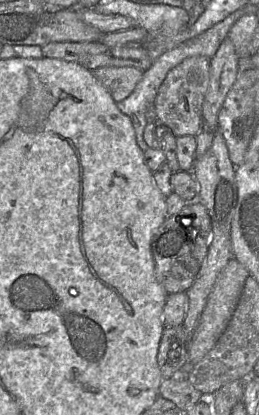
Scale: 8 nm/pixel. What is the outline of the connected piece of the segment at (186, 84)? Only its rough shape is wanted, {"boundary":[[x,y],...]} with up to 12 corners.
{"boundary":[[210,58],[172,68],[154,104],[178,138],[203,127]]}

